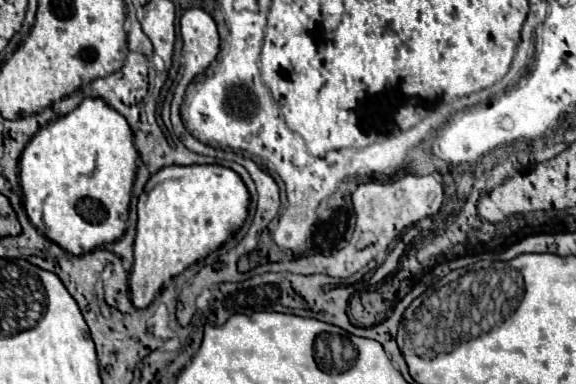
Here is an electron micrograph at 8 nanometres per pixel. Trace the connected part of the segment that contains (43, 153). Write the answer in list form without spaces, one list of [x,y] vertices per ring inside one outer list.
[[[85,98],[73,112],[41,128],[19,158],[19,184],[31,224],[73,256],[123,236],[137,150],[127,120],[99,98]]]

